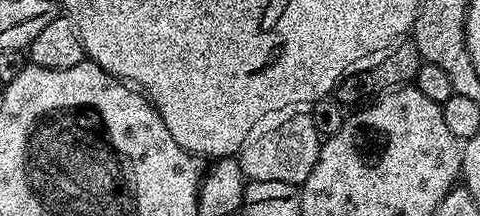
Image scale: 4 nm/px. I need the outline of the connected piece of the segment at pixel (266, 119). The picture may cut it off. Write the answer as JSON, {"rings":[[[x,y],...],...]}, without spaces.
{"rings":[[[289,105],[268,111],[256,119],[236,156],[244,175],[250,181],[271,181],[301,187],[308,175],[312,175],[312,167],[316,167],[322,143],[323,138],[313,123],[312,113],[305,108]]]}

